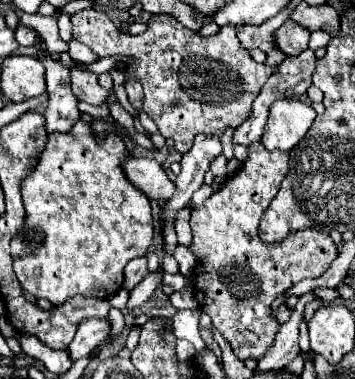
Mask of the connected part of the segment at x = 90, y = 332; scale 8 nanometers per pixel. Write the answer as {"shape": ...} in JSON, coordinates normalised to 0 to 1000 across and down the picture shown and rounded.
{"shape":[[[251,839],[251,844],[234,844],[217,865],[217,881],[211,892],[200,897],[194,908],[194,939],[200,950],[223,950],[223,945],[239,945],[251,939],[268,913],[279,913],[307,881],[307,850],[301,844],[273,844],[273,839]]]}

